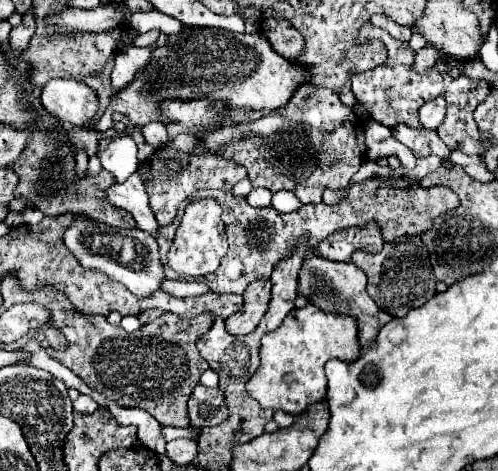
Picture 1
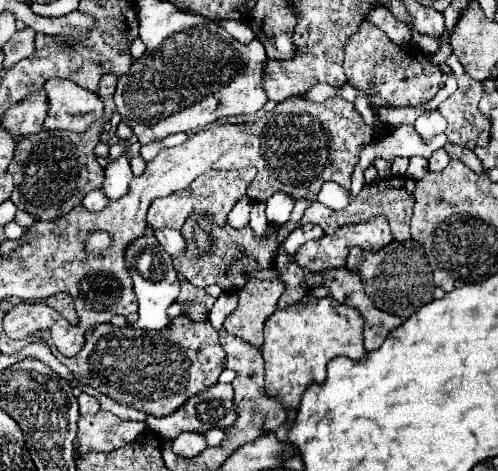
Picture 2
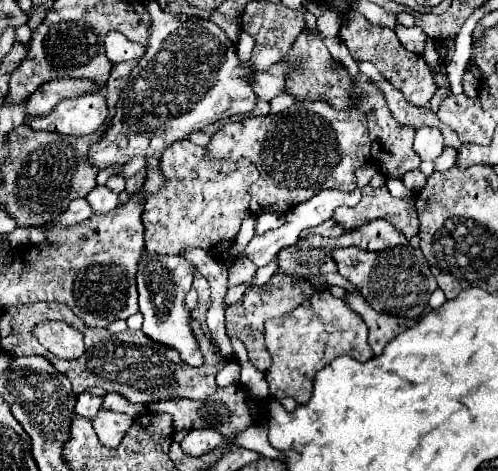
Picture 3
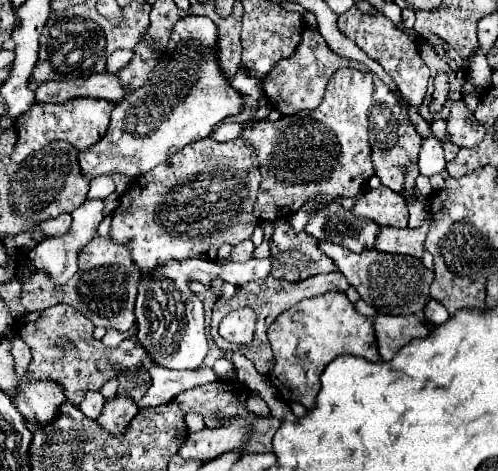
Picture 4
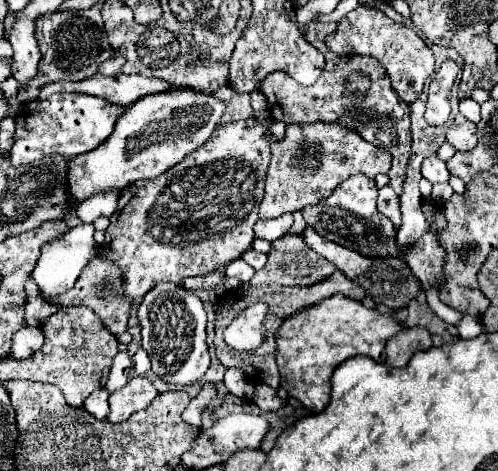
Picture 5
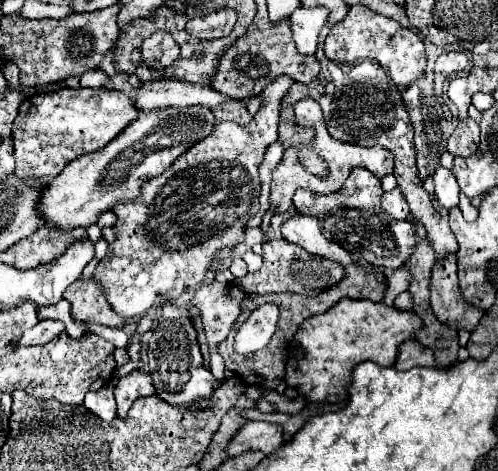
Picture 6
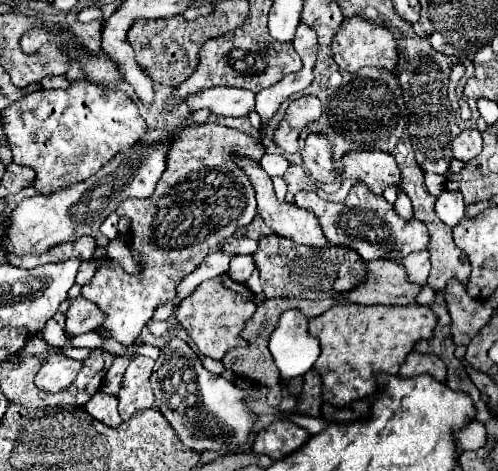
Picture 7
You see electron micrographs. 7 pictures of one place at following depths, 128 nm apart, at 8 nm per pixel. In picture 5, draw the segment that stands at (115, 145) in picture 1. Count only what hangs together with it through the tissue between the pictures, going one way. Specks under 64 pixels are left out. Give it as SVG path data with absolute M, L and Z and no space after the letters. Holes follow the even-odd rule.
M80 224L76 228L70 228L60 238L56 238L52 244L44 246L44 252L42 252L38 264L32 272L32 280L38 284L38 290L42 292L42 296L54 298L54 296L64 294L66 290L70 290L74 286L76 278L86 268L88 260L98 254L98 248L96 248L96 242L94 242L92 234L94 234L92 224Z

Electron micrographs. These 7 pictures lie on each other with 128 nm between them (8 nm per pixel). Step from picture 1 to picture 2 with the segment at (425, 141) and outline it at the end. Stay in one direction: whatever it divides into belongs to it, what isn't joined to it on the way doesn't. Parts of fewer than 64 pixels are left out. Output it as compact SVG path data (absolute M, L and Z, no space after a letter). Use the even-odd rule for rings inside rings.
M398 126L394 132L390 132L388 136L384 136L378 142L368 144L362 154L360 154L360 162L354 168L352 174L352 188L350 188L350 200L354 200L360 192L360 188L364 186L364 170L370 166L370 162L374 158L383 158L392 162L398 156L404 158L412 158L412 156L424 156L430 158L434 150L444 148L446 144L446 134L436 136L434 140L430 140L430 144L422 144L420 136L416 134L416 130L412 126Z

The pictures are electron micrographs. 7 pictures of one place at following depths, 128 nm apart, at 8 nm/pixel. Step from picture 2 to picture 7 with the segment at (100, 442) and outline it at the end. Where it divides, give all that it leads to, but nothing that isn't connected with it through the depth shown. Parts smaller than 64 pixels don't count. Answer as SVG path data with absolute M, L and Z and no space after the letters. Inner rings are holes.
M138 355L130 362L128 370L124 372L122 390L118 394L118 410L122 420L130 420L136 412L154 408L154 394L150 388L150 382L146 380L152 374L154 360Z

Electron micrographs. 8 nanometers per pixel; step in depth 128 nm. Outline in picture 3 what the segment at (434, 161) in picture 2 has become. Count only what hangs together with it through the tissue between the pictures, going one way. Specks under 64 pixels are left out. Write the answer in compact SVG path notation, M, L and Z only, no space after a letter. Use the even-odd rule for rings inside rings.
M444 148L444 152L442 152L442 156L434 162L434 167L436 171L445 172L448 168L452 168L454 166L454 162L456 162L456 150L454 148Z

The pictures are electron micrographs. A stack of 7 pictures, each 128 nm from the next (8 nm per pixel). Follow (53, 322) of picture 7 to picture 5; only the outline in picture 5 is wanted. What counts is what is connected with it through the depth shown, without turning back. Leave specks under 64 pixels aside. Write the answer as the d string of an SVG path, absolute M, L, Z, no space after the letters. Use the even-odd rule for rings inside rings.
M24 326L12 338L12 356L26 358L32 352L36 352L42 344L44 344L44 330L34 326Z

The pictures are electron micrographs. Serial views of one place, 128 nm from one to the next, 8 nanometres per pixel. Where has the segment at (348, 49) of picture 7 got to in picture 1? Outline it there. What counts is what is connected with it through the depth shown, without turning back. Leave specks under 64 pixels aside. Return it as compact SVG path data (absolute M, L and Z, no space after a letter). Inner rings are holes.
M364 24L360 28L360 34L358 34L358 40L364 42L364 40L382 40L388 48L388 62L384 66L378 66L374 70L368 70L364 74L354 74L350 76L350 82L352 82L352 92L354 96L360 100L360 104L364 108L368 108L372 112L372 118L378 120L380 124L386 124L390 128L394 128L396 124L404 122L408 126L414 126L414 128L420 128L420 122L418 122L418 110L424 102L428 100L434 100L436 96L442 94L442 74L432 70L432 72L424 72L424 74L418 74L418 72L412 72L412 60L414 60L414 52L412 48L408 46L408 42L400 42L400 40L394 40L388 32L384 32L382 28L376 28L374 24Z

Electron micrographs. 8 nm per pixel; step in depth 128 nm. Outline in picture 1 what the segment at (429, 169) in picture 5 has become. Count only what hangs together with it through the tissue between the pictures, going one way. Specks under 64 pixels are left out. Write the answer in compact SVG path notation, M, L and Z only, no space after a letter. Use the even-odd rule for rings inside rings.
M438 96L420 108L420 124L426 130L436 130L442 124L444 114L446 114L446 102L442 96Z

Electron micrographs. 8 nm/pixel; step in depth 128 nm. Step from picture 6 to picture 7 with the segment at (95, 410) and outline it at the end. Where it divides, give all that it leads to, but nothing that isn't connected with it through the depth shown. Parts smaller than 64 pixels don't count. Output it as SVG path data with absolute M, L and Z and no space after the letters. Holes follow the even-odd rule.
M98 390L98 392L88 400L88 404L84 406L84 410L86 410L92 418L100 420L102 424L106 424L106 426L110 426L110 428L118 428L118 426L122 424L122 418L120 418L120 414L118 414L118 400L116 400L116 396L110 396L110 394L102 392L102 390Z

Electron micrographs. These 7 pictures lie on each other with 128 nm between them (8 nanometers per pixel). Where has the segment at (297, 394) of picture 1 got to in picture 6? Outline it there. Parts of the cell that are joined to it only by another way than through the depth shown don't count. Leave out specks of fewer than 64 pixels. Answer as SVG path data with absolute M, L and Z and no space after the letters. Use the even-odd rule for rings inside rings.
M340 300L328 312L310 316L300 324L294 340L300 344L304 356L294 362L288 360L286 384L304 394L308 402L342 402L348 398L350 374L358 364L372 360L380 366L394 366L398 346L412 340L422 326L420 316L412 310L406 312L368 300Z

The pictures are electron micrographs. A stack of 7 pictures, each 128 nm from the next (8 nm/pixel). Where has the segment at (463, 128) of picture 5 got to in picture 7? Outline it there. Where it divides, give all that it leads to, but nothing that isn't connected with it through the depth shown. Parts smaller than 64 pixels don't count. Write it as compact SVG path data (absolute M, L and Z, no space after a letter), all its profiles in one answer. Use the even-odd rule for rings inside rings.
M464 130L456 140L452 142L452 152L456 160L472 160L482 152L482 136L478 130Z

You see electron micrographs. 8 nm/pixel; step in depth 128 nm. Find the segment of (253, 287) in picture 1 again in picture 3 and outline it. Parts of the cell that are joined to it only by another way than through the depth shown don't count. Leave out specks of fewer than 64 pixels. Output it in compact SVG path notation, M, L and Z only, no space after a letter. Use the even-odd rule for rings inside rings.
M274 274L268 284L260 286L260 288L248 288L236 304L228 306L228 310L226 310L226 334L230 338L238 338L246 346L250 362L260 372L266 372L266 368L272 364L272 358L270 358L270 352L264 344L264 322L268 318L276 318L276 316L284 316L284 314L292 312L302 302L310 300L312 294L322 292L322 290L328 290L328 286L324 286L324 284L316 286L308 280L298 280L298 278L292 278L292 276Z

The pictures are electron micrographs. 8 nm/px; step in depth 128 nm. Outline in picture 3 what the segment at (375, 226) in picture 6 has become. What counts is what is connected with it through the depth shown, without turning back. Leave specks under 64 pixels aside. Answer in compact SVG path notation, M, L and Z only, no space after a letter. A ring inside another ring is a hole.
M328 220L316 228L310 228L310 230L304 230L302 236L308 236L308 234L320 234L320 236L342 236L346 234L348 228L340 228L340 224L336 224L334 220Z

